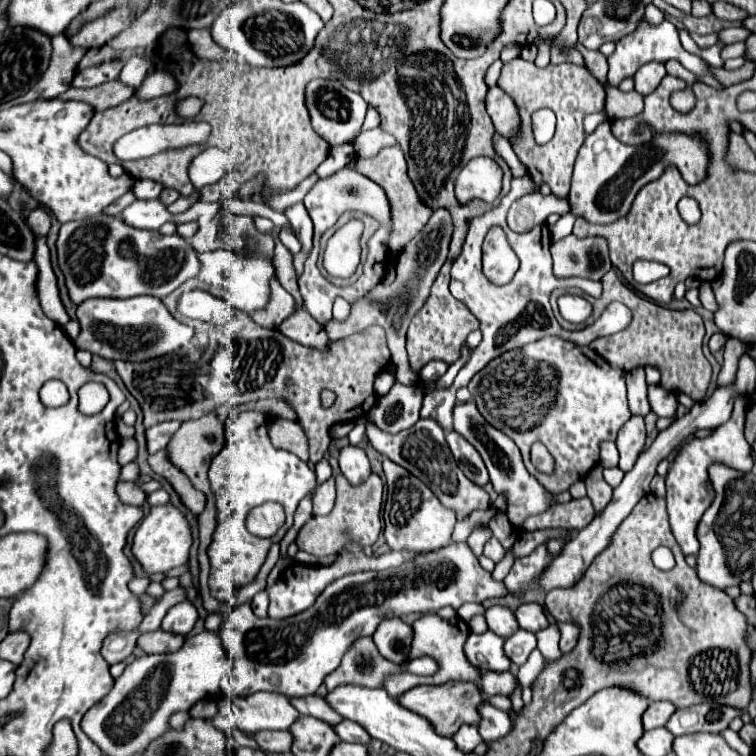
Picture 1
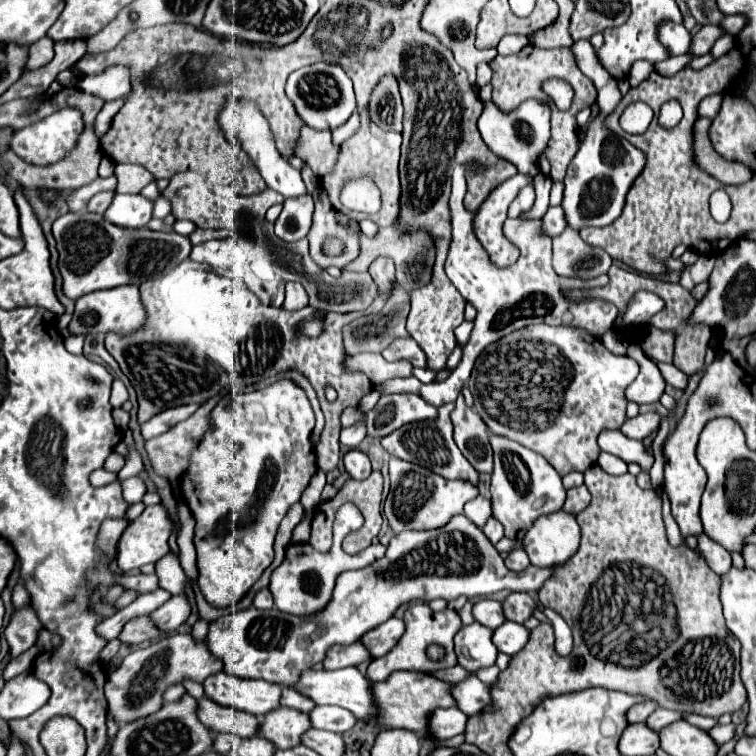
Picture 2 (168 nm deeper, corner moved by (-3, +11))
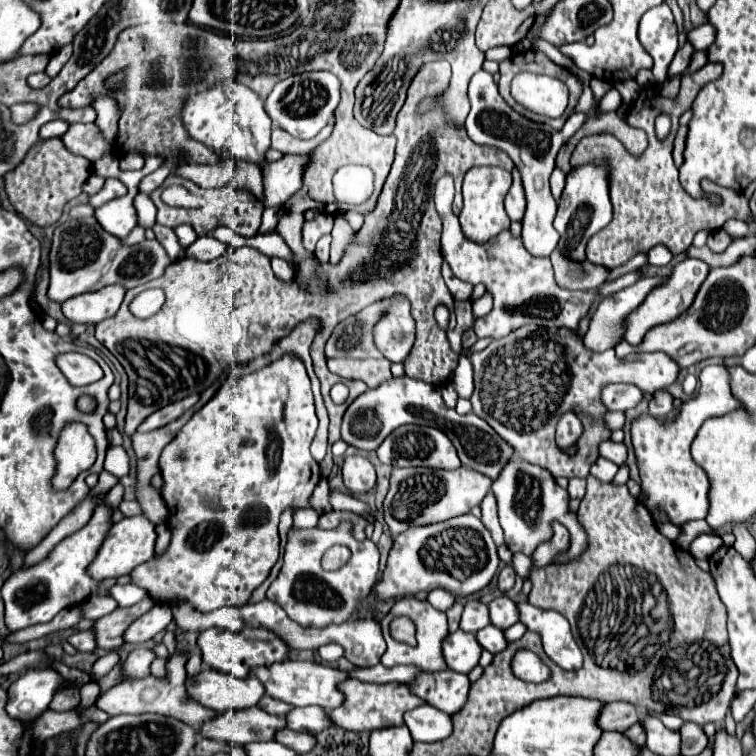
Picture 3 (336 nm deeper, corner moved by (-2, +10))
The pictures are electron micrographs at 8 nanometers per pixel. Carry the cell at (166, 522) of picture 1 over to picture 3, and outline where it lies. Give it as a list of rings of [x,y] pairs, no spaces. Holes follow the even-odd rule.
[[[144,515],[122,519],[120,523],[110,527],[96,559],[88,565],[88,575],[96,581],[104,581],[104,579],[110,579],[110,577],[116,579],[120,575],[128,575],[136,565],[154,557],[154,543],[156,543],[154,523],[150,523]]]

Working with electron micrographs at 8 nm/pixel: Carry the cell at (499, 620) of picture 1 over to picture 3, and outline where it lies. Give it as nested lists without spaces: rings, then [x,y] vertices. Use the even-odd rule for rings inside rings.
[[[468,601],[464,605],[464,611],[462,611],[460,629],[468,631],[468,633],[476,633],[486,625],[490,625],[490,617],[488,617],[486,605],[480,603],[480,601]]]

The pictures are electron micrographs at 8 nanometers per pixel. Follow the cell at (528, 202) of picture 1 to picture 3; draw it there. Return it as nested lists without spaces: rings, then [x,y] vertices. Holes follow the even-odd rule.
[[[514,167],[512,171],[512,187],[506,195],[506,213],[512,221],[520,221],[524,217],[524,209],[526,209],[526,197],[524,197],[524,187],[522,187],[522,179],[518,169]]]

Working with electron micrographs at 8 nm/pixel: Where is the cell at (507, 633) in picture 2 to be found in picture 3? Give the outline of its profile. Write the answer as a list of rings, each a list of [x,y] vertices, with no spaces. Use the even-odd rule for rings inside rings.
[[[488,625],[488,627],[480,629],[480,631],[476,633],[476,641],[480,643],[482,649],[486,649],[486,651],[490,651],[490,653],[500,653],[500,651],[504,651],[504,647],[508,645],[506,639],[504,639],[504,633],[502,633],[500,629],[496,629],[494,625]]]

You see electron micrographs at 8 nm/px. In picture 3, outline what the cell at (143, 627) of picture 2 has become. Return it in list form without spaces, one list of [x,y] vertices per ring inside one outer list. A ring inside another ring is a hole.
[[[144,597],[138,605],[132,607],[118,607],[116,611],[112,611],[110,615],[104,615],[100,619],[94,621],[92,631],[96,633],[96,645],[102,649],[116,649],[120,647],[122,641],[122,633],[124,629],[136,621],[140,615],[144,615],[146,611],[150,611],[154,607],[154,601],[150,597]]]

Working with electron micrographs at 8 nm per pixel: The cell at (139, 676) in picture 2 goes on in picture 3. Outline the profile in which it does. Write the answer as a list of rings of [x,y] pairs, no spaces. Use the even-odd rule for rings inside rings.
[[[136,647],[126,663],[124,663],[124,677],[146,677],[150,673],[150,663],[154,661],[154,653],[148,647]]]

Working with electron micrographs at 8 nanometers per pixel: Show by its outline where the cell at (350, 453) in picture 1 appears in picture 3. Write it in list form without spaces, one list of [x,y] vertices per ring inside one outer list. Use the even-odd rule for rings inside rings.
[[[352,455],[344,459],[342,465],[342,477],[344,485],[352,495],[364,495],[376,485],[376,471],[374,465],[362,457],[362,455]]]

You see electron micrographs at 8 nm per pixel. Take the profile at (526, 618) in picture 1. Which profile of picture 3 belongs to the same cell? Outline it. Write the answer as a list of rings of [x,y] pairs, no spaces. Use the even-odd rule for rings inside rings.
[[[506,595],[494,597],[488,603],[488,611],[490,611],[490,623],[498,629],[508,629],[510,625],[514,625],[518,621],[516,603]]]

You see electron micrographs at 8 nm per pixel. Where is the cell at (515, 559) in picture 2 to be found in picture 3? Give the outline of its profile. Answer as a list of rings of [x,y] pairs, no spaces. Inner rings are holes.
[[[506,565],[506,567],[500,571],[500,575],[498,575],[498,589],[500,589],[502,593],[508,593],[508,591],[514,587],[514,579],[516,579],[516,571]]]

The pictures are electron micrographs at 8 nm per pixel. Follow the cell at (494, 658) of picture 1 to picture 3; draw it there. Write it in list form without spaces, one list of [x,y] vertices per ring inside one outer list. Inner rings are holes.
[[[460,629],[456,633],[450,633],[442,643],[444,661],[448,669],[456,673],[470,673],[478,665],[480,653],[482,653],[482,647],[478,645],[476,635],[464,633]]]

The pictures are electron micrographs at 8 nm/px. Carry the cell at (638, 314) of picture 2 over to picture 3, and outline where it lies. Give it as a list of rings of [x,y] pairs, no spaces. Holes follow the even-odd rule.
[[[644,277],[638,283],[604,297],[596,315],[590,321],[590,331],[584,335],[584,345],[590,351],[606,351],[614,347],[624,331],[624,317],[644,301],[652,287],[660,285],[660,277]]]

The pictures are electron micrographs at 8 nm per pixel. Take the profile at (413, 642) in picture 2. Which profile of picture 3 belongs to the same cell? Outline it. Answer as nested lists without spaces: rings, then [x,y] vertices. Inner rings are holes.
[[[402,597],[394,603],[394,607],[390,609],[388,615],[382,617],[380,621],[382,625],[382,635],[388,643],[388,649],[386,653],[382,655],[382,665],[384,667],[394,667],[394,665],[416,665],[420,667],[422,671],[444,671],[446,665],[444,665],[444,659],[442,659],[442,653],[440,653],[440,645],[444,641],[444,637],[448,635],[448,623],[446,623],[446,613],[434,609],[428,601],[418,601],[416,597]],[[400,615],[406,615],[410,617],[414,623],[416,623],[416,647],[410,647],[406,643],[400,643],[400,641],[394,641],[390,637],[390,631],[388,631],[388,625],[394,617],[400,617]]]

